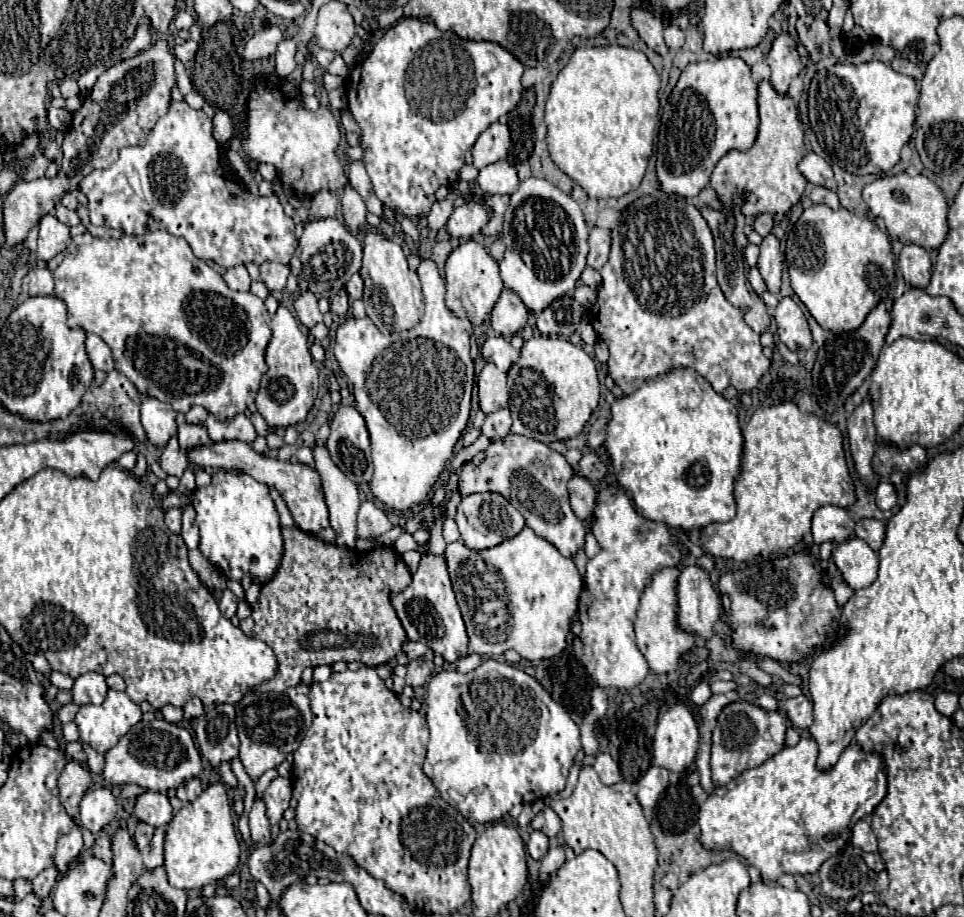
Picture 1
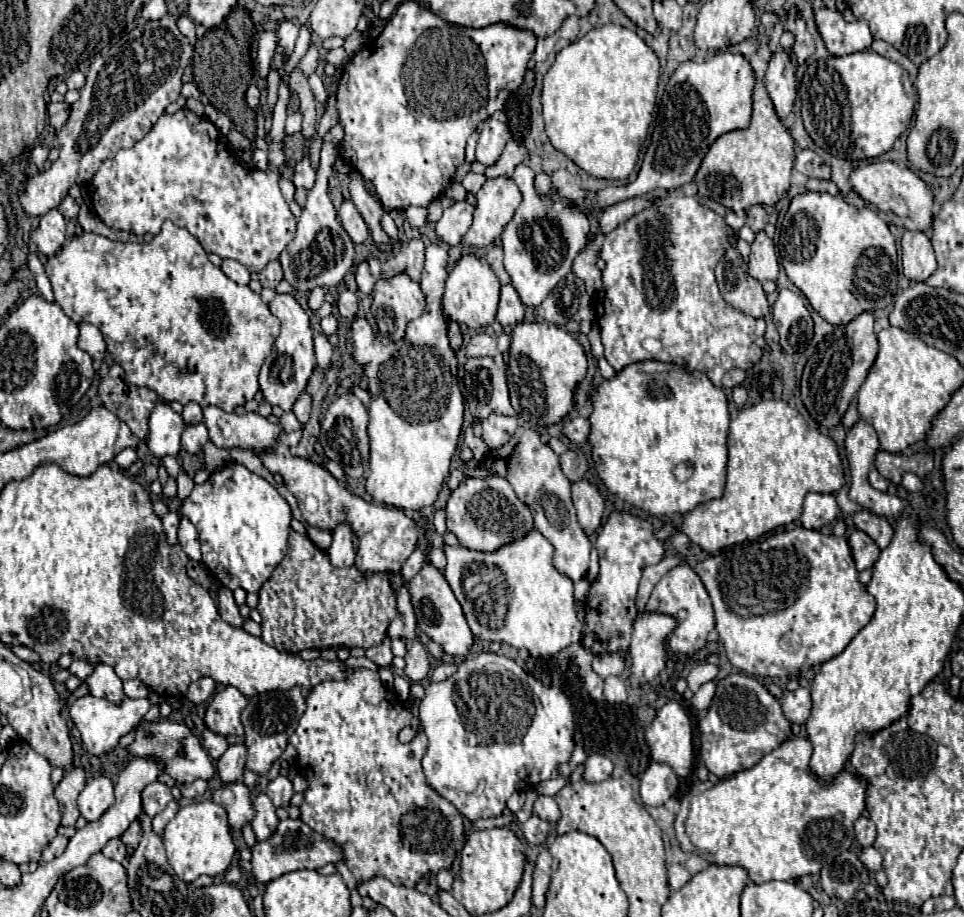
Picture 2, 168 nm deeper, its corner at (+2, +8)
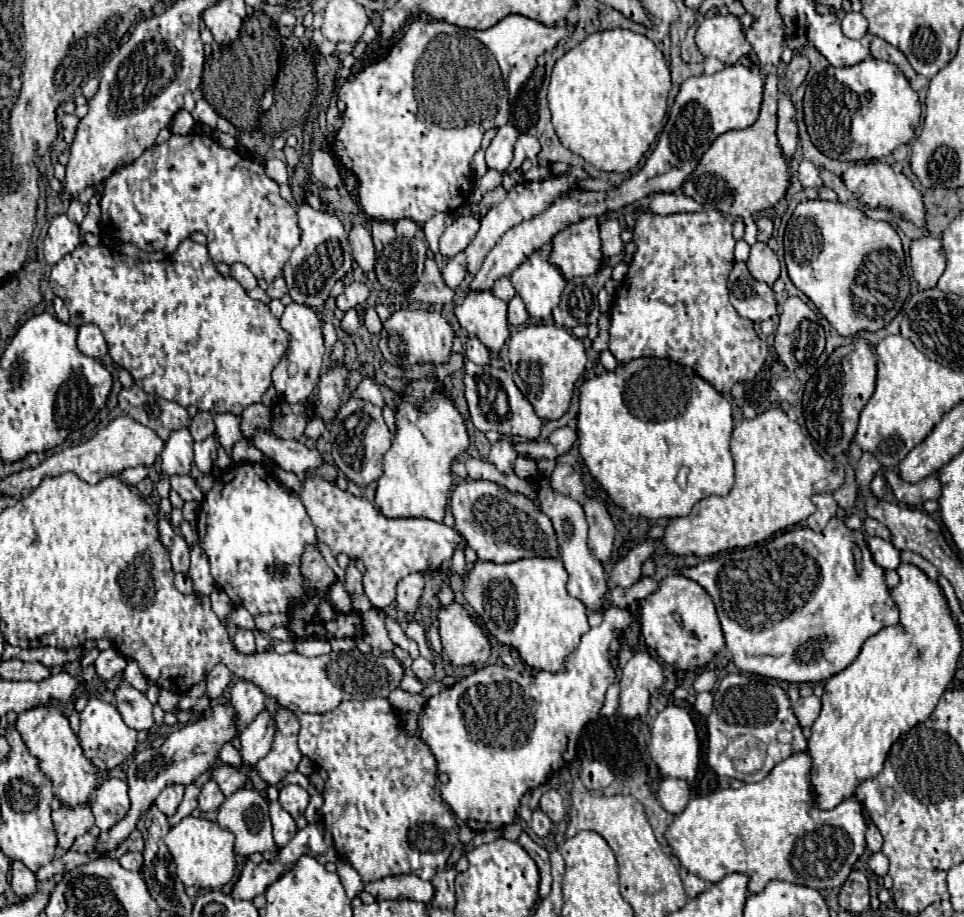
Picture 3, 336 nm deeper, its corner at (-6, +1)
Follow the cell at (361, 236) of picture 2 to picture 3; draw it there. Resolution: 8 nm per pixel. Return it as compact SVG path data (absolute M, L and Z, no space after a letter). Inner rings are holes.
M355 223L349 233L349 245L357 265L363 271L371 271L375 265L375 249L373 249L373 239L369 235L369 229L363 227L361 223Z

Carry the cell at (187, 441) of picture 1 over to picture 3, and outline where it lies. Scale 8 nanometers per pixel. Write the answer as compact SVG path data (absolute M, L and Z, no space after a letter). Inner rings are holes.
M207 437L205 441L195 443L195 465L199 471L209 473L215 459L217 459L217 445L213 437Z

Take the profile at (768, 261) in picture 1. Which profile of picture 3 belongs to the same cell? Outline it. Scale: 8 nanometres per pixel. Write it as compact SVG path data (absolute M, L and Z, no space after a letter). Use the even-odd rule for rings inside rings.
M755 243L751 247L751 255L747 259L747 267L751 275L757 281L765 281L767 285L773 285L779 279L779 259L777 255L767 247L767 243Z

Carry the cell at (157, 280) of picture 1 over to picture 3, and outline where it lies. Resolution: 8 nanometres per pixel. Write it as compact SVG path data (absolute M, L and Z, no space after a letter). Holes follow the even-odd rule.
M187 237L185 241L179 243L177 251L171 255L169 259L163 261L139 261L127 255L121 255L119 251L111 251L105 245L97 245L97 247L89 247L87 243L81 243L73 253L65 255L57 265L53 265L51 269L51 277L49 277L49 287L53 289L53 293L57 297L63 299L65 307L69 309L71 315L71 323L75 327L81 327L85 323L93 323L97 325L109 345L109 355L111 359L121 365L123 369L127 369L131 373L131 377L135 379L135 383L147 391L147 393L155 393L167 401L175 401L181 407L197 407L199 411L209 411L209 413L235 413L241 415L245 407L253 405L253 403L261 403L261 397L265 395L265 391L271 387L271 371L273 367L279 363L279 359L283 357L283 353L287 351L287 343L289 343L289 333L281 329L279 319L269 311L269 307L257 299L251 299L247 295L247 291L233 279L233 277L223 277L217 269L213 259L207 255L207 247L193 241L191 237Z

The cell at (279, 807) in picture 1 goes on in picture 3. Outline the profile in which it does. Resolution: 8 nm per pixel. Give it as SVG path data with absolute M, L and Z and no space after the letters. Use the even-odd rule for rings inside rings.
M285 785L279 791L279 805L291 815L299 817L305 813L305 807L309 803L309 793L299 785Z

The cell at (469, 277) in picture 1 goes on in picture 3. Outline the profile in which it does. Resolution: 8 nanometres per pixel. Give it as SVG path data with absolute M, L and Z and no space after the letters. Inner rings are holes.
M473 291L465 293L465 299L455 305L455 317L459 325L475 335L489 351L499 351L507 337L507 303L493 295L493 291Z

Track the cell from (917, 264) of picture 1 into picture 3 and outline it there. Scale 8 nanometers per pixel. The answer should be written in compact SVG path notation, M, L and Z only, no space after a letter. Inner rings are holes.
M925 235L911 243L911 269L921 289L933 289L945 271L945 253L941 241Z

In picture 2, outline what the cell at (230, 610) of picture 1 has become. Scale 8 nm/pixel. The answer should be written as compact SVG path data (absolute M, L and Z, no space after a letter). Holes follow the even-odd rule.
M229 588L219 590L219 614L227 624L231 624L235 628L243 626L243 618L239 614L239 608L237 608L237 604L233 600L233 592Z

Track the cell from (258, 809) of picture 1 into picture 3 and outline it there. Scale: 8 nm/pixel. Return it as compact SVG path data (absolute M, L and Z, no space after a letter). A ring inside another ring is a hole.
M269 801L269 815L271 815L271 823L273 823L273 841L275 841L277 849L281 849L289 843L289 839L297 831L295 821L287 811L281 809L281 805L277 801Z

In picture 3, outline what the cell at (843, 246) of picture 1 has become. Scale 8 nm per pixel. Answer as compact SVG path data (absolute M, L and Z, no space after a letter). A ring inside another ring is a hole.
M801 201L795 209L795 213L791 215L789 223L787 223L787 229L785 229L785 263L787 263L787 271L789 271L789 277L793 281L793 285L803 291L811 301L813 305L821 311L821 315L835 327L835 331L843 337L849 337L849 335L855 335L859 331L877 331L877 329L883 329L887 323L891 323L895 319L895 315L901 311L905 299L909 297L909 273L907 273L907 267L905 267L905 255L903 255L903 249L901 249L901 239L897 235L897 231L887 223L887 221L875 221L875 219L869 219L863 211L859 211L857 207L853 205L845 205L845 203L839 203L839 201Z

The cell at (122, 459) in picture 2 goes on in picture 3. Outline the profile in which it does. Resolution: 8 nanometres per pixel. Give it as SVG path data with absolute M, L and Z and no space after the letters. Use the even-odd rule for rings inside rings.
M131 467L131 469L125 469L121 473L121 479L127 483L127 485L137 485L143 477L147 477L147 467Z

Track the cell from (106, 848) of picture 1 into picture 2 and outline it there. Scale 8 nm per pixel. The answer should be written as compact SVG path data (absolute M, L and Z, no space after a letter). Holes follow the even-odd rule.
M113 838L113 840L109 840L109 844L103 848L103 854L105 854L107 858L113 858L113 860L117 860L117 862L123 862L125 856L127 856L127 846L125 846L119 838Z

